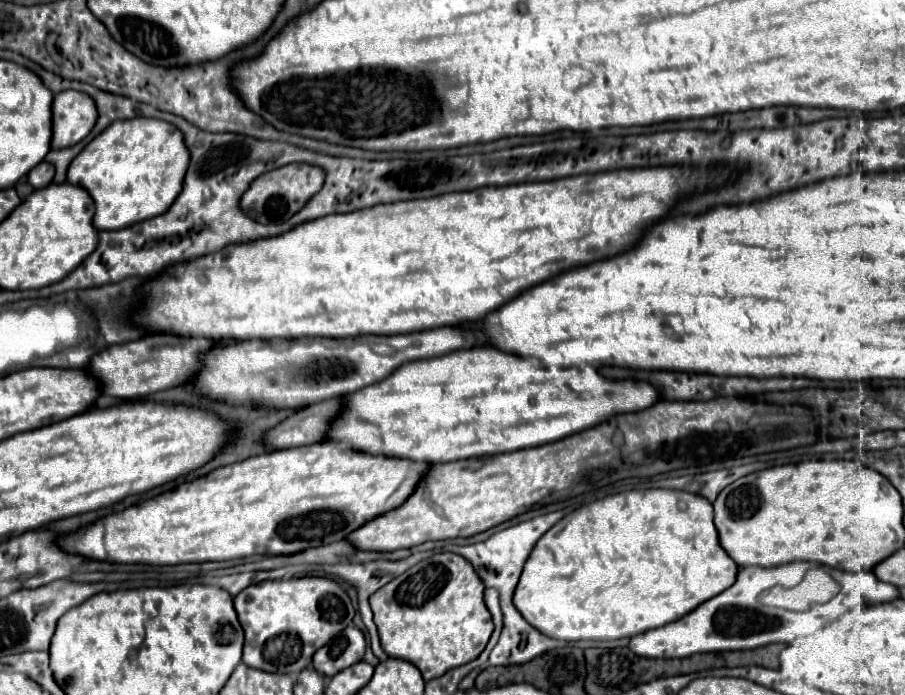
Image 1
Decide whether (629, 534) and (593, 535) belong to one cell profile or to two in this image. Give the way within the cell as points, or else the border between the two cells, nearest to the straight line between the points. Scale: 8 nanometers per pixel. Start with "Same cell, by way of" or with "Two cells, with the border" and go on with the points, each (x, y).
Same cell, by way of (613, 535)

